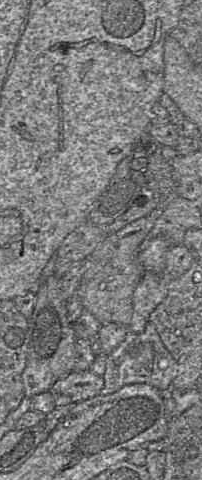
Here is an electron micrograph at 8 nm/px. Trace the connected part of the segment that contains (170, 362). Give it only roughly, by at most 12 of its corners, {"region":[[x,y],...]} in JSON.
{"region":[[155,325],[106,355],[100,395],[145,383],[164,394],[179,363]]}

